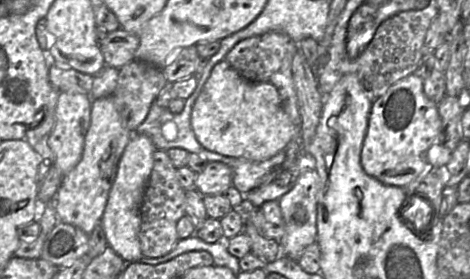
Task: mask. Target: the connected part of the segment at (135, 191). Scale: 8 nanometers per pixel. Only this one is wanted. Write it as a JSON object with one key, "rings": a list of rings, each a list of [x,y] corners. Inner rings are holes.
{"rings":[[[132,134],[120,158],[117,174],[101,219],[108,245],[127,263],[140,262],[143,257],[138,236],[141,225],[141,204],[153,168],[153,156],[156,150],[150,137]]]}

